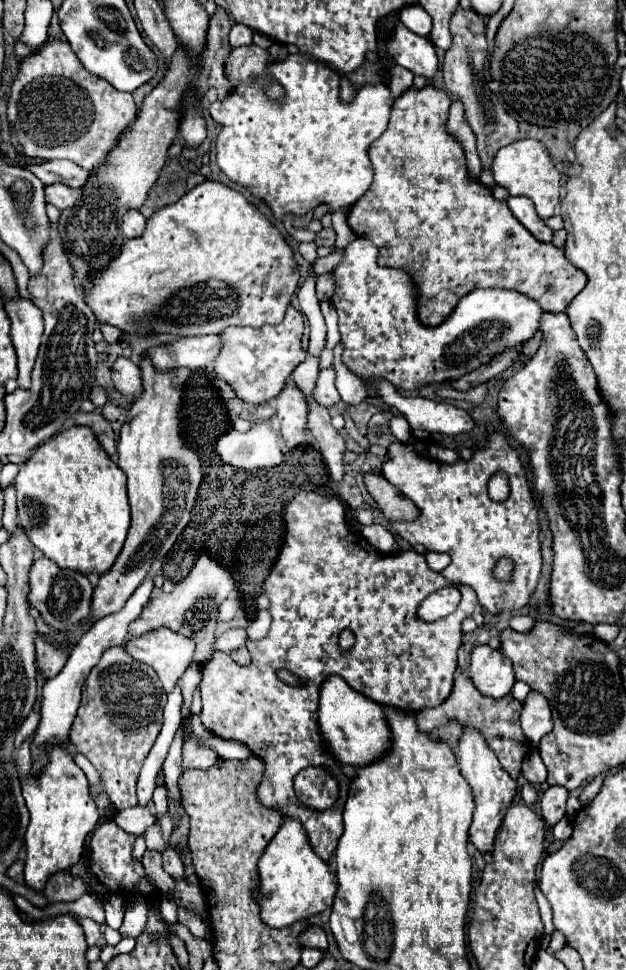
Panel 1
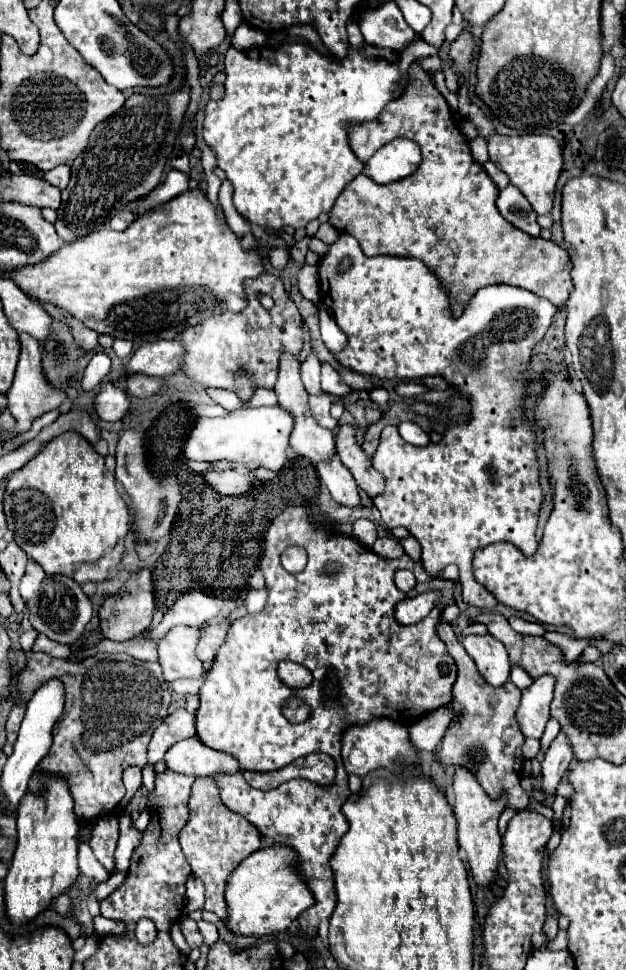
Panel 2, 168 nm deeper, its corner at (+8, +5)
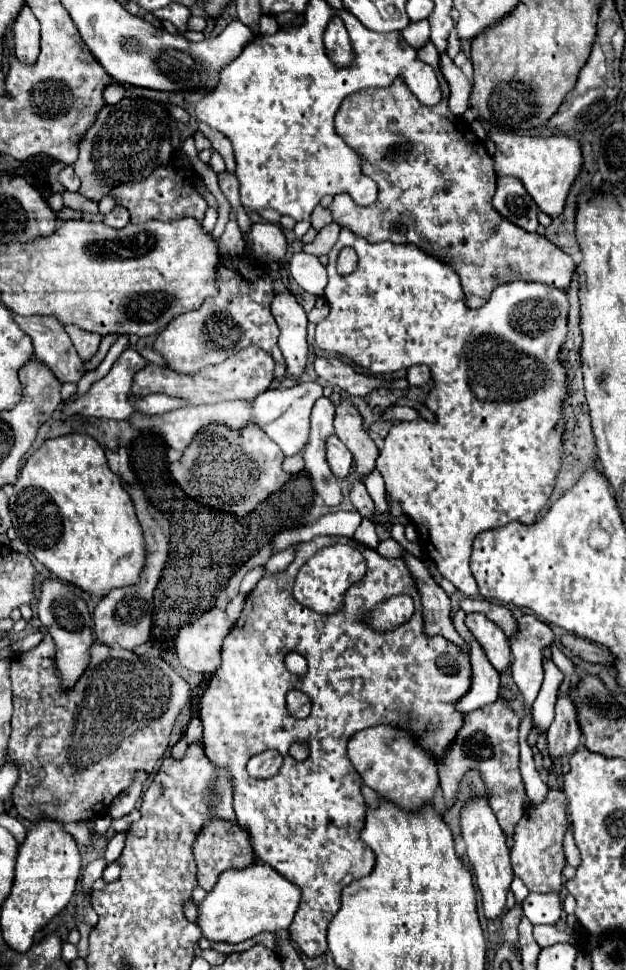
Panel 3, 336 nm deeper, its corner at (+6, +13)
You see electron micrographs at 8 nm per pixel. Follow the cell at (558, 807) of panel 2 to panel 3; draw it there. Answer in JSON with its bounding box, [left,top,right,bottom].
[564,823,580,867]

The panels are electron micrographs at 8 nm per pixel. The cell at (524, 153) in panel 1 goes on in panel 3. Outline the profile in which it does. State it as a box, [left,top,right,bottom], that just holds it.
[490,130,582,217]

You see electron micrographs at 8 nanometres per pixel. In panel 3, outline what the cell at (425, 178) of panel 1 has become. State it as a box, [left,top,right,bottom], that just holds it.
[330,43,576,309]

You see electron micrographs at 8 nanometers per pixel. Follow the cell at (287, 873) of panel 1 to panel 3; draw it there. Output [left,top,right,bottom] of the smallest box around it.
[198,861,302,943]

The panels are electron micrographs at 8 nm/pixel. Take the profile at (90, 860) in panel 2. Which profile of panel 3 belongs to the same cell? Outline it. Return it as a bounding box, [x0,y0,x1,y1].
[66,821,94,849]

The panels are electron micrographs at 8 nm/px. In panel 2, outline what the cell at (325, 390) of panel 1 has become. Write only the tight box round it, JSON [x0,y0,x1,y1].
[310,393,338,431]

